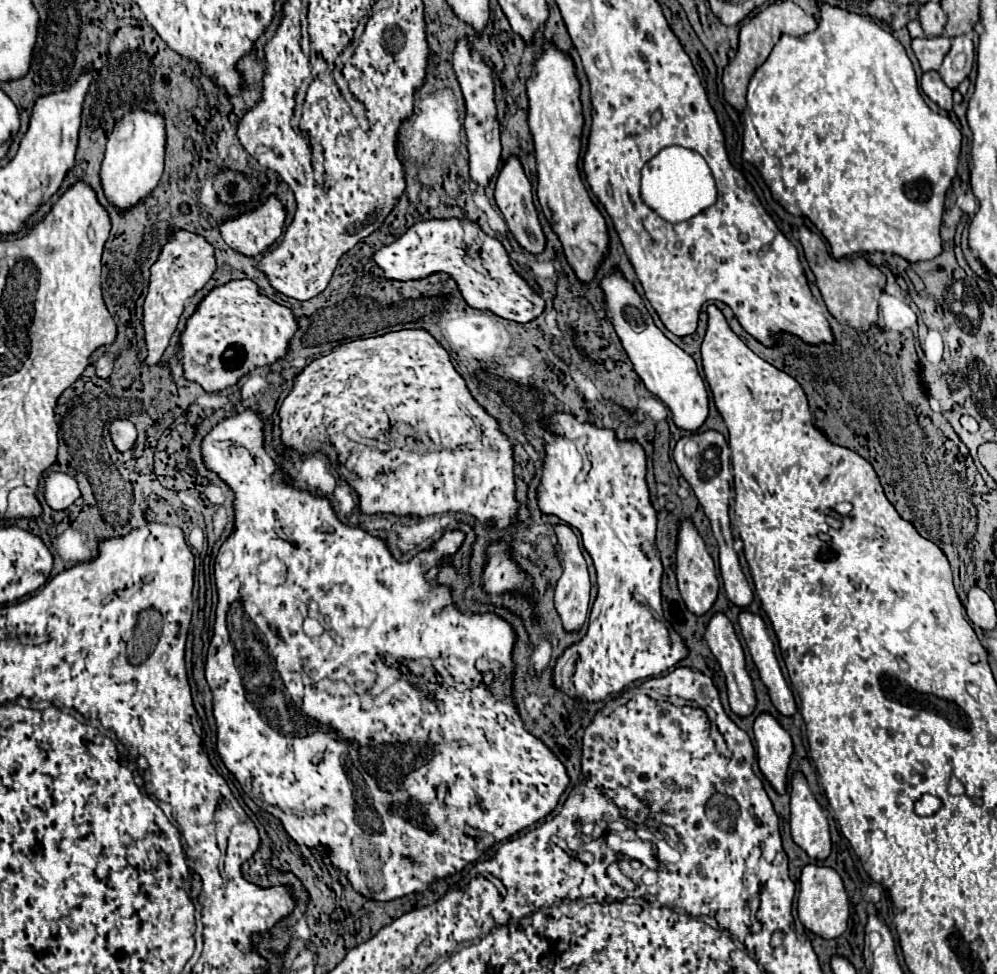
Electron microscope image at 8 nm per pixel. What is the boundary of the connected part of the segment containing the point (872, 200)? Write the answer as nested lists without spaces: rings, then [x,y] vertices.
[[[819,2],[818,6],[820,21],[817,30],[800,38],[783,35],[779,42],[775,44],[769,58],[763,62],[761,68],[757,68],[757,72],[753,74],[753,78],[748,84],[747,107],[741,113],[747,114],[743,123],[743,158],[747,162],[751,162],[753,166],[757,166],[765,184],[771,190],[771,196],[789,214],[805,216],[817,226],[817,230],[827,238],[827,242],[831,246],[831,254],[835,258],[845,258],[845,256],[863,254],[863,252],[891,252],[891,254],[899,254],[907,262],[931,260],[939,252],[942,252],[939,226],[941,226],[945,192],[951,186],[951,180],[957,172],[957,160],[959,160],[959,150],[961,150],[961,132],[947,116],[941,116],[939,112],[933,112],[925,104],[925,100],[923,100],[923,96],[917,88],[917,78],[915,78],[915,72],[913,72],[913,64],[907,58],[907,52],[901,46],[901,42],[891,32],[883,30],[881,26],[877,26],[867,16],[859,16],[859,14],[841,10],[841,8],[831,6],[827,2]]]

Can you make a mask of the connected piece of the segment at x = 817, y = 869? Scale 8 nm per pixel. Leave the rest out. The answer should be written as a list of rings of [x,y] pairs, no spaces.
[[[805,866],[801,874],[801,890],[797,900],[797,914],[801,924],[821,938],[839,938],[847,930],[849,922],[849,900],[843,888],[841,876],[833,868],[825,866]]]

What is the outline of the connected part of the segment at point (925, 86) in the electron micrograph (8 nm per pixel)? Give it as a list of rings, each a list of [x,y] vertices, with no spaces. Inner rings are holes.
[[[923,72],[921,76],[921,90],[943,110],[951,110],[951,88],[941,80],[937,72]]]

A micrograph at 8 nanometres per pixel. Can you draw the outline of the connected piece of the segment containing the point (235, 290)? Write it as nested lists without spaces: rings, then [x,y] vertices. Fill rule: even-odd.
[[[251,278],[229,280],[215,286],[187,318],[185,330],[179,336],[177,358],[183,376],[211,394],[235,386],[255,368],[285,358],[297,330],[299,320],[293,310],[263,296]],[[227,348],[231,348],[231,352],[225,352]]]

